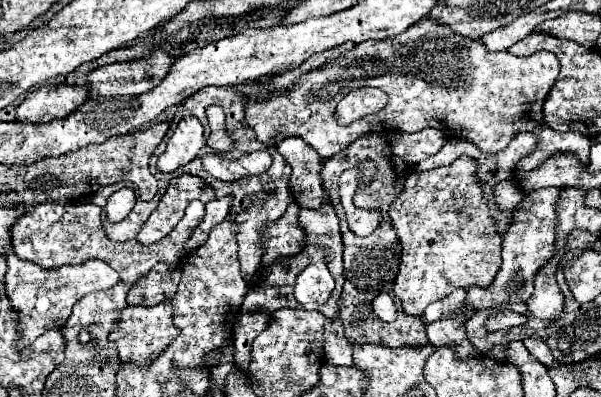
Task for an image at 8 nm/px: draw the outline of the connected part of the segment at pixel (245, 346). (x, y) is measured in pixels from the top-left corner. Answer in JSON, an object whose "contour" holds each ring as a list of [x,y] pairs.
{"contour":[[[242,313],[234,325],[234,361],[242,371],[248,371],[252,341],[268,327],[268,317],[262,313]]]}

